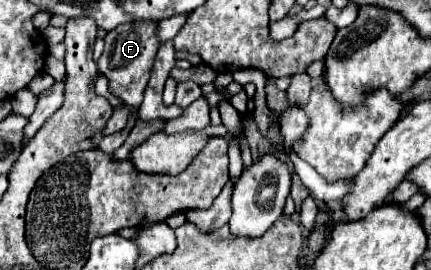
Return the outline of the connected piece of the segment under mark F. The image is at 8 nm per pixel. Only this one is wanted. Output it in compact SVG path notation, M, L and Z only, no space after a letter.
M137 20L137 22L127 22L127 24L121 24L117 28L113 28L107 36L105 36L105 50L101 54L101 58L97 60L97 66L99 66L99 72L109 80L109 92L117 98L121 98L129 110L131 110L131 116L128 124L117 134L111 134L111 136L105 136L95 148L105 152L105 154L113 154L129 136L129 132L133 130L136 124L136 114L141 102L143 102L143 92L145 92L145 86L149 82L149 74L151 74L151 68L153 68L153 60L155 60L155 54L161 46L159 38L157 38L157 26L159 22L157 20Z

